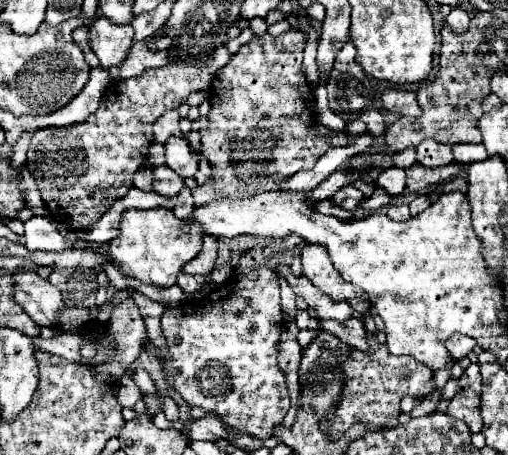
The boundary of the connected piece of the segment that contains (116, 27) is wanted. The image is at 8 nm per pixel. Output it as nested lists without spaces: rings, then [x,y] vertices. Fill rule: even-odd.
[[[96,18],[90,28],[90,46],[100,58],[102,68],[122,64],[134,44],[134,28],[130,24],[114,24],[108,18]]]

